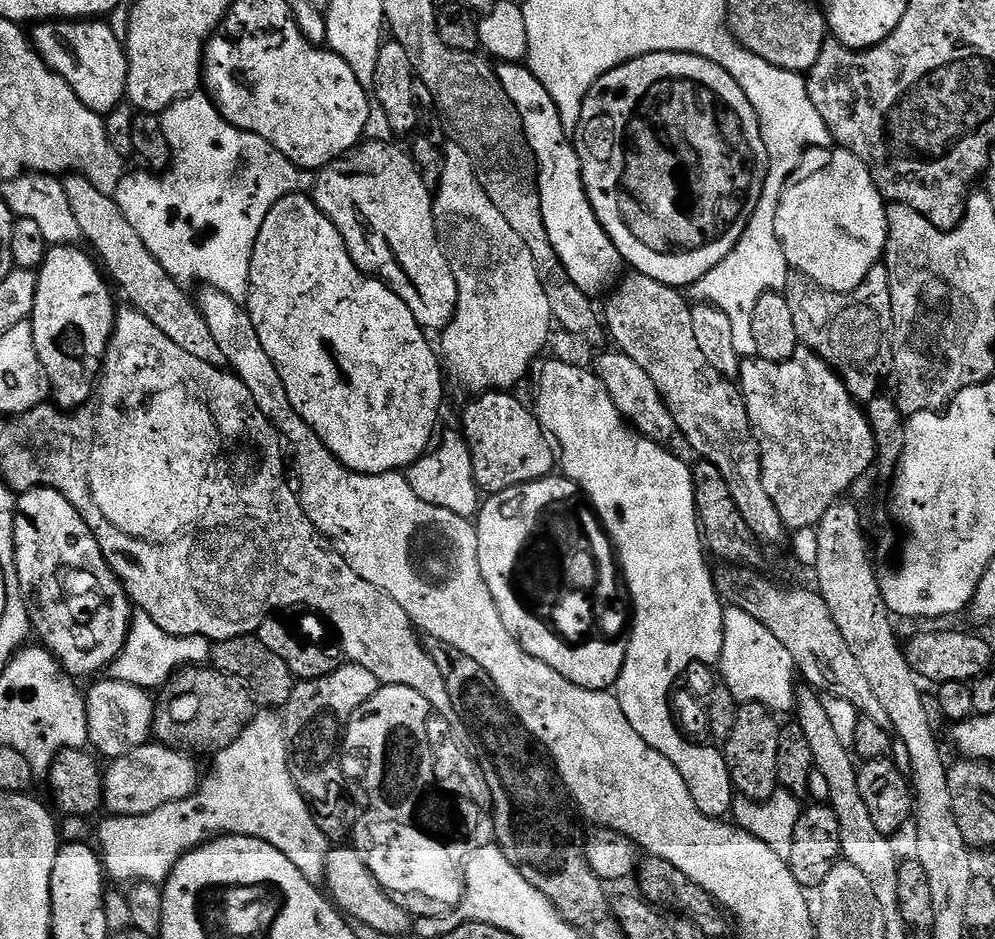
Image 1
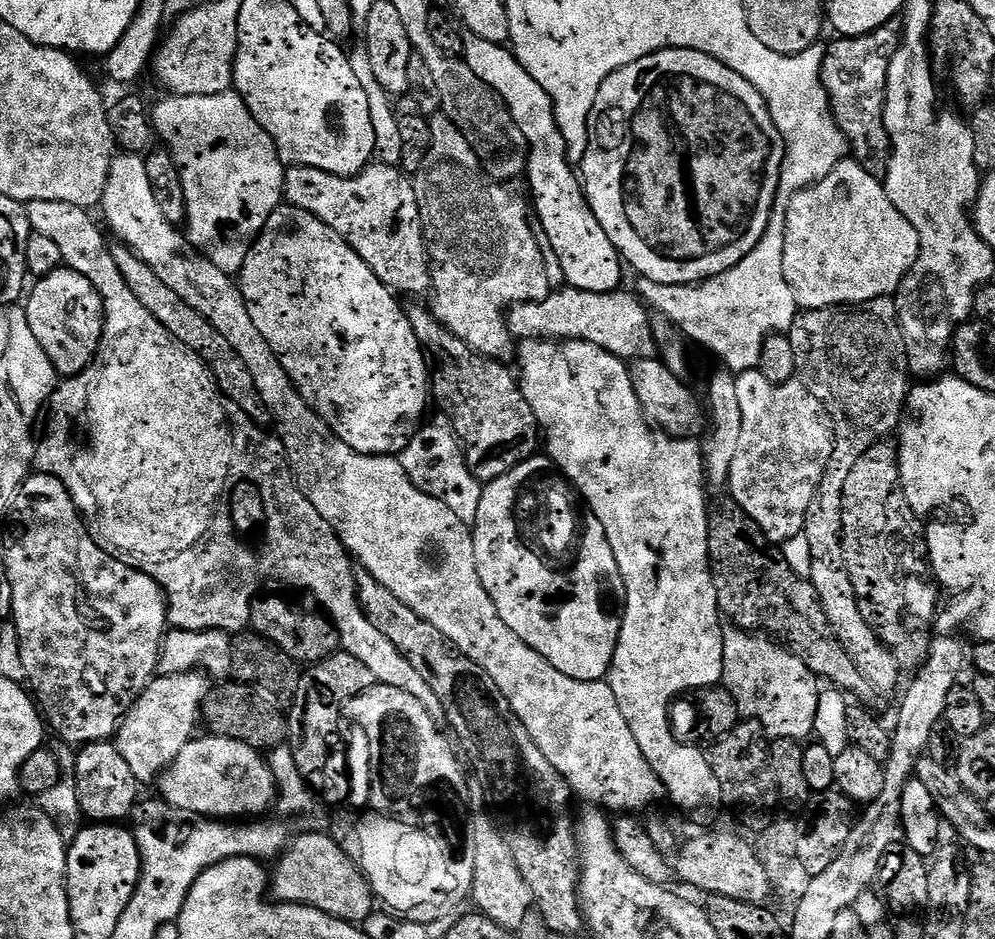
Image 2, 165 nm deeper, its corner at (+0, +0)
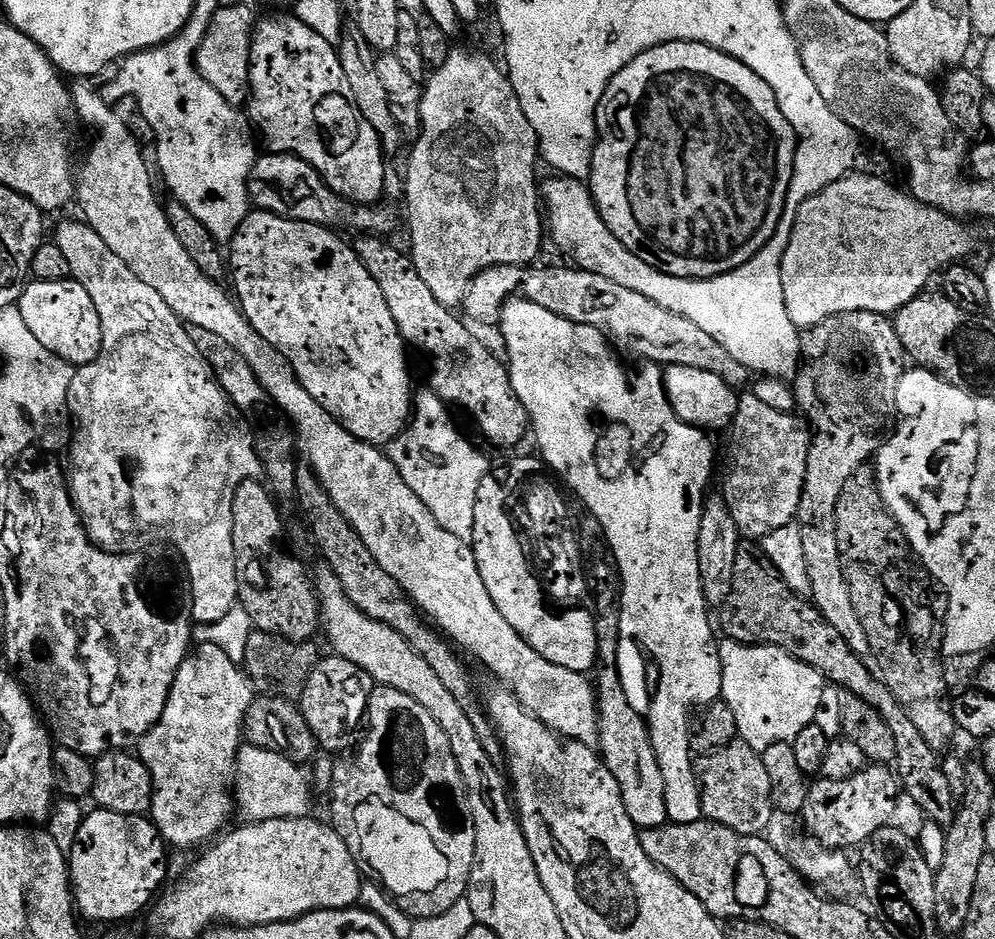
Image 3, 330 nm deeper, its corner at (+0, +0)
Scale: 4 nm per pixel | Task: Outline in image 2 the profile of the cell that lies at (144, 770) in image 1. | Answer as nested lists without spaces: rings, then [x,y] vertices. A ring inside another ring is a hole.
[[[202,736],[193,738],[186,746],[182,746],[175,762],[160,773],[158,785],[160,784],[159,795],[163,803],[225,822],[263,817],[267,813],[264,811],[267,810],[268,803],[277,799],[278,785],[261,749],[251,748],[246,742],[225,736]]]

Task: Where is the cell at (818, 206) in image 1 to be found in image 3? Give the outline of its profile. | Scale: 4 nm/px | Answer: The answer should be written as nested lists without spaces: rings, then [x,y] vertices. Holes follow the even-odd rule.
[[[857,171],[855,174],[843,176],[838,182],[826,186],[814,198],[802,202],[802,210],[798,210],[798,218],[794,222],[794,230],[788,239],[786,254],[782,258],[780,273],[782,274],[782,294],[786,298],[786,310],[790,314],[792,323],[797,329],[807,330],[813,328],[818,322],[829,320],[834,314],[843,312],[857,312],[866,310],[867,312],[882,312],[885,314],[895,314],[902,306],[906,306],[910,301],[919,296],[921,292],[929,287],[928,279],[932,275],[939,273],[948,267],[965,259],[964,255],[972,248],[972,232],[967,228],[963,219],[955,216],[948,216],[945,212],[940,212],[936,208],[931,208],[929,204],[924,204],[917,200],[915,196],[907,191],[895,188],[892,184],[887,184],[880,176],[867,176],[866,173]]]

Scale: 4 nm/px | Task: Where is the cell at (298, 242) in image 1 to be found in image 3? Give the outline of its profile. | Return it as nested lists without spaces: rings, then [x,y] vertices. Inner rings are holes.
[[[249,211],[248,217],[236,231],[236,237],[230,241],[230,248],[232,248],[230,280],[236,283],[234,296],[239,303],[240,311],[250,322],[250,326],[254,326],[254,330],[258,330],[258,334],[262,334],[262,338],[266,338],[266,342],[270,342],[270,346],[277,348],[286,358],[286,362],[290,362],[302,386],[310,390],[310,398],[314,398],[314,402],[318,402],[318,406],[322,406],[322,410],[330,413],[354,438],[367,444],[387,446],[408,427],[409,419],[414,411],[414,387],[412,388],[412,376],[408,373],[409,353],[406,351],[404,339],[400,337],[394,317],[390,314],[390,306],[386,306],[386,298],[382,298],[382,290],[378,290],[378,282],[370,278],[370,270],[366,270],[366,266],[362,266],[362,262],[356,257],[355,247],[351,243],[343,244],[336,236],[339,235],[335,231],[326,229],[321,224],[287,220],[285,216],[279,216],[273,212]]]

